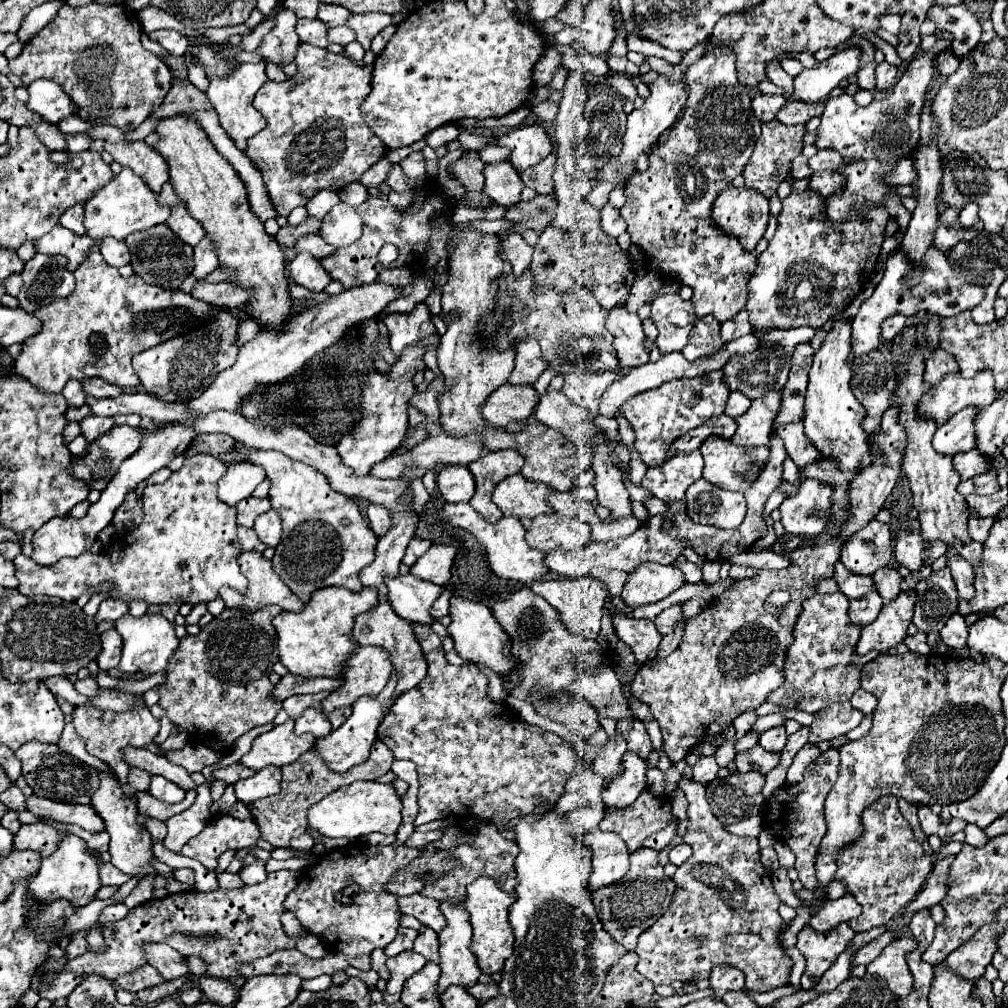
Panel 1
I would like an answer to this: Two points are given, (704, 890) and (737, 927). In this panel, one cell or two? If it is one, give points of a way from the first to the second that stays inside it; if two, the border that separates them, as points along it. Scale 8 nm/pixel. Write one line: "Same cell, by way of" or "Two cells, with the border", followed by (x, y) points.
Same cell, by way of (732, 930)

